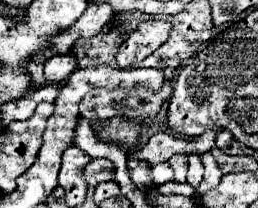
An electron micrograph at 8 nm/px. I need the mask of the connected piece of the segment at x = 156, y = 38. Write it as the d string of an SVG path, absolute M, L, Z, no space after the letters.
M149 20L139 24L139 28L119 46L117 50L117 66L129 68L153 54L171 34L171 22L167 20Z

